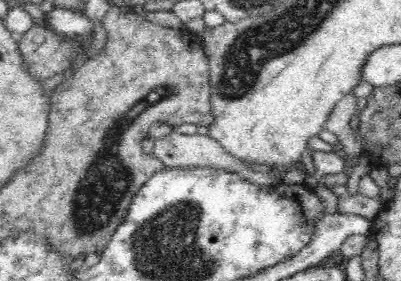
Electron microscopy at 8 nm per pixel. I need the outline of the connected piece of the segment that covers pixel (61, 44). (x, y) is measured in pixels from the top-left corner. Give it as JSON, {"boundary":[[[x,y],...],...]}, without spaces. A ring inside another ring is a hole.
{"boundary":[[[35,24],[29,32],[17,36],[17,43],[26,71],[40,82],[62,74],[74,62],[74,43],[44,26]],[[39,34],[44,38],[41,44],[33,39]]]}

